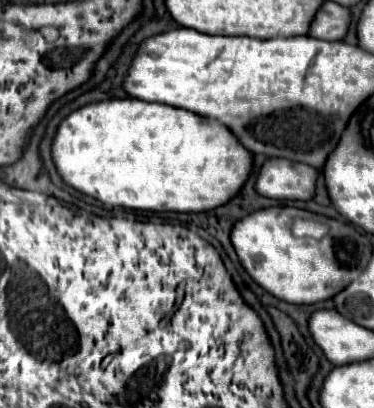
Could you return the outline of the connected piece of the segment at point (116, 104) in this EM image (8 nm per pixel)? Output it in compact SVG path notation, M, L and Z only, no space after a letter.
M135 98L89 104L67 116L53 142L53 160L61 178L79 192L107 206L149 212L207 212L219 208L241 192L253 168L253 154L221 122Z

